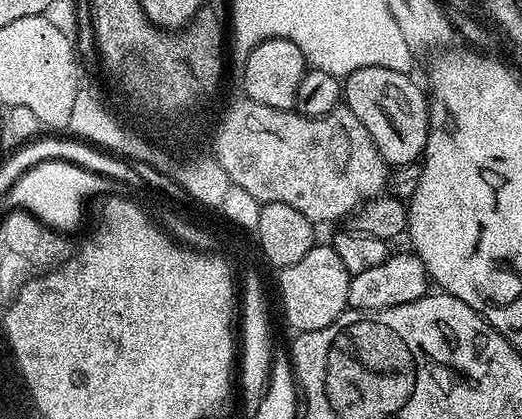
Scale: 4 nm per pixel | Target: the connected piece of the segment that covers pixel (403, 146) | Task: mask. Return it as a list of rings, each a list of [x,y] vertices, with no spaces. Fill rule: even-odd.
[[[344,81],[343,98],[353,116],[365,124],[365,132],[369,132],[388,167],[403,167],[422,159],[427,133],[431,131],[429,112],[425,111],[423,118],[411,118],[411,86],[351,86]],[[355,90],[359,90],[359,94],[355,94]],[[363,90],[375,90],[375,94],[363,94]]]

